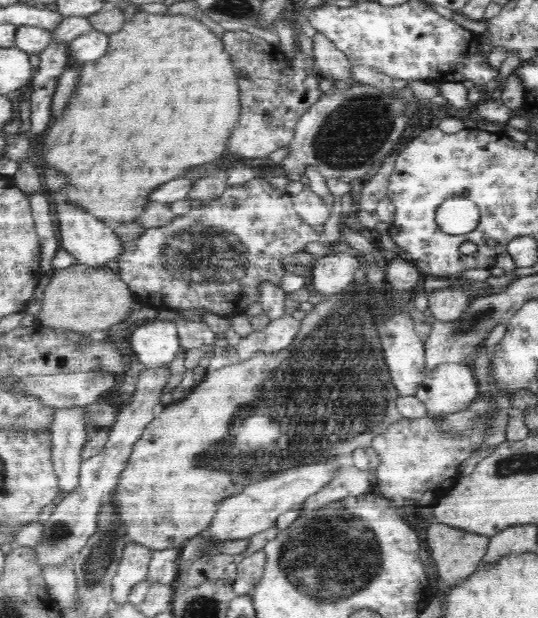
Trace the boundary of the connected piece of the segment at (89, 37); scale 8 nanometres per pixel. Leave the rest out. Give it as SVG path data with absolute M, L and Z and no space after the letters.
M93 28L68 43L68 55L84 63L95 61L108 52L108 46L108 35Z

